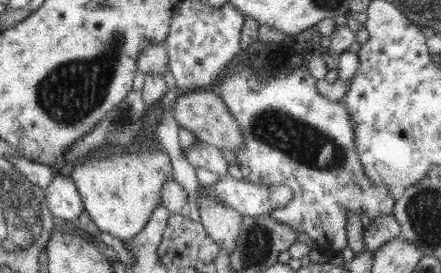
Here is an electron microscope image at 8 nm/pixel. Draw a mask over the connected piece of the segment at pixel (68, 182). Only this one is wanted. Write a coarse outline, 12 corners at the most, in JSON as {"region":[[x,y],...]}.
{"region":[[58,174],[44,190],[53,217],[77,223],[84,205],[76,185]]}

